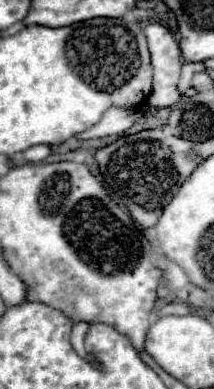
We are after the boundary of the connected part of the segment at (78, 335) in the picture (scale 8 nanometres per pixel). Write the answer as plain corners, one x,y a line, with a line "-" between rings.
82,321
82,323
78,323
74,329
72,329
72,347
82,355
82,357
86,357
86,349
84,349
84,337
86,337
86,333
88,333
88,323
86,321

